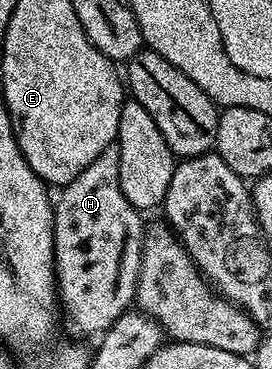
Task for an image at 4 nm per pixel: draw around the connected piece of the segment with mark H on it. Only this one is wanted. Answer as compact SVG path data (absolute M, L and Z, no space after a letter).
M94 160L89 162L89 166L85 166L85 170L81 170L81 174L77 174L77 178L73 178L73 182L69 182L62 189L63 192L53 204L55 213L55 278L57 281L57 291L59 294L59 302L61 305L62 315L65 317L65 324L68 324L73 331L76 332L76 337L87 338L83 336L91 336L102 334L110 328L111 324L124 312L128 311L136 303L136 292L138 290L139 271L142 266L142 250L143 237L145 231L145 223L143 224L141 212L133 207L129 199L122 193L121 183L118 177L118 161L101 161Z

